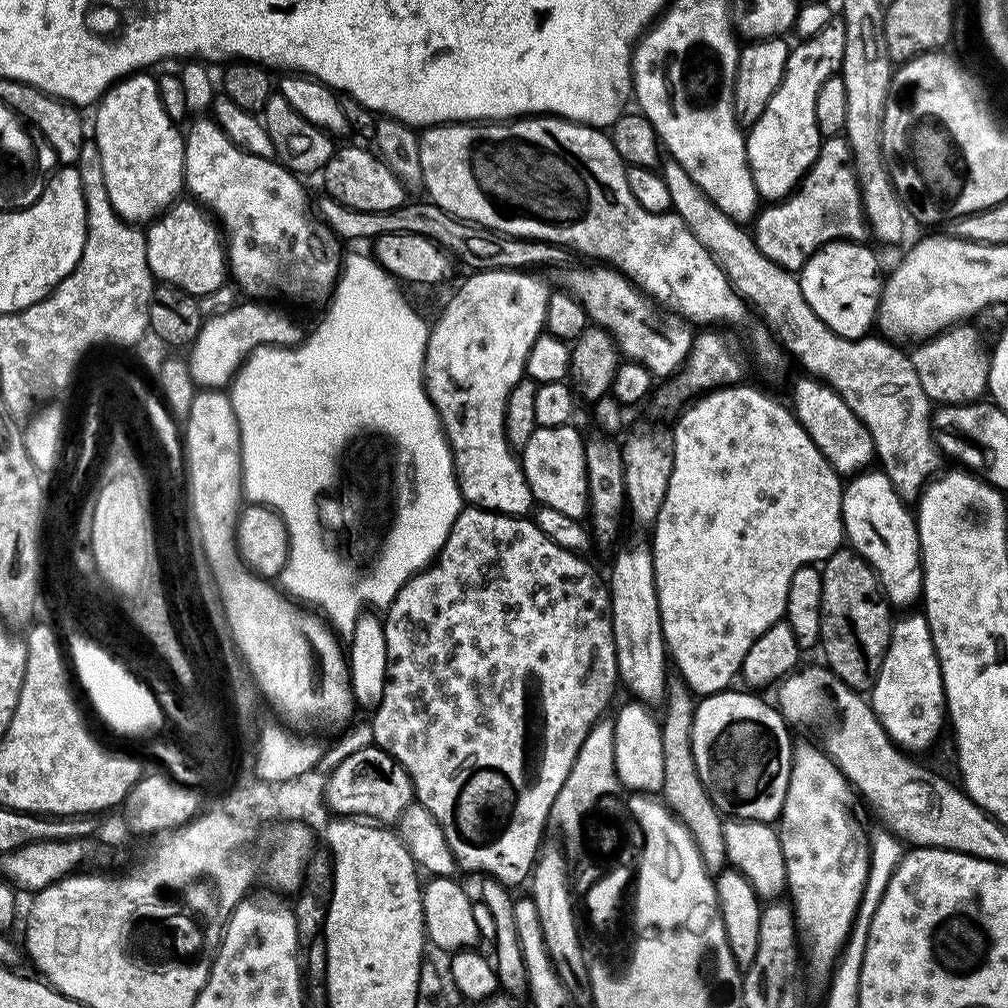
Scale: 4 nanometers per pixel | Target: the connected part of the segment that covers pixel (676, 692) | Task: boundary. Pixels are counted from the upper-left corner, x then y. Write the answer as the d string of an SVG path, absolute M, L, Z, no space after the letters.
M676 678L669 679L666 685L666 699L664 716L660 720L660 733L662 734L662 766L664 767L663 797L678 819L688 824L692 835L696 837L701 849L720 848L724 834L725 821L720 818L716 809L713 793L702 782L698 774L698 766L694 762L692 749L692 723L698 703L697 697L692 697L692 692Z

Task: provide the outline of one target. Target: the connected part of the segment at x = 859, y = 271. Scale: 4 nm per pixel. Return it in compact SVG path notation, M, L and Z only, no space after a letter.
M848 238L825 241L817 249L816 254L808 258L798 274L803 296L814 312L832 330L850 340L863 339L871 331L870 326L875 325L879 315L880 290L882 287L882 276L878 274L878 258L872 249L860 243L864 242Z

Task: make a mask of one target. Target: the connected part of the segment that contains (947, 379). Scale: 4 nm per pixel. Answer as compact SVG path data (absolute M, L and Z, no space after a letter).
M960 322L945 328L939 334L925 339L924 344L914 352L916 372L927 393L954 395L959 401L972 402L983 397L988 388L989 345L984 345L980 332L971 328L971 323Z

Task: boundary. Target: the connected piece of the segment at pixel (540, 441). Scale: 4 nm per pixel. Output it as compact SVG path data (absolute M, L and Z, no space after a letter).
M567 422L537 426L522 450L522 463L533 501L580 522L588 516L588 470L584 453L586 440L574 425Z

